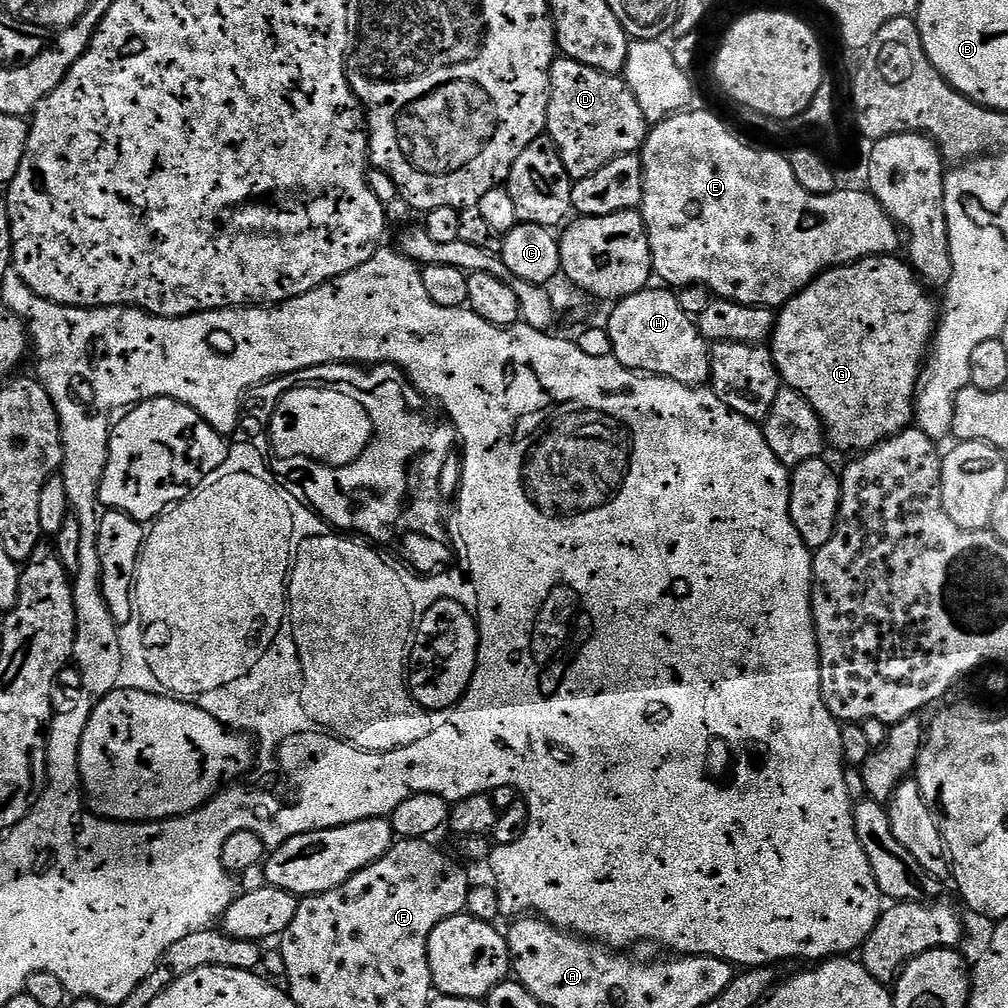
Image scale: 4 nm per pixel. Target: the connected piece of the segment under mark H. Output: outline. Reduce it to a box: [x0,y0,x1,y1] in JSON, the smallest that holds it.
[606,286,712,388]

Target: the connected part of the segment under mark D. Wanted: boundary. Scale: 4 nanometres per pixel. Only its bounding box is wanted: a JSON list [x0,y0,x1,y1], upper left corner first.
[547,58,650,181]

